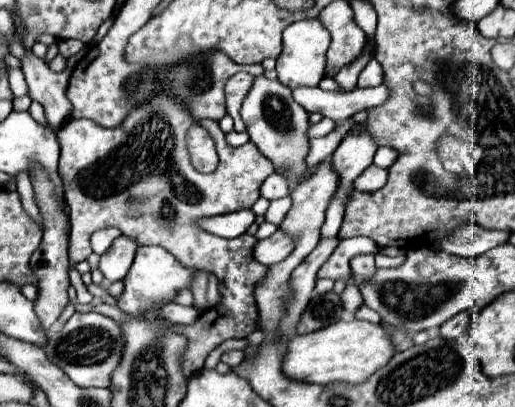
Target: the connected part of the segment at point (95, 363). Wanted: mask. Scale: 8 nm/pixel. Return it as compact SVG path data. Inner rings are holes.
M75 312L61 330L47 338L43 348L47 358L51 358L51 362L55 362L77 386L109 388L111 374L121 360L123 336L115 320L95 312Z

